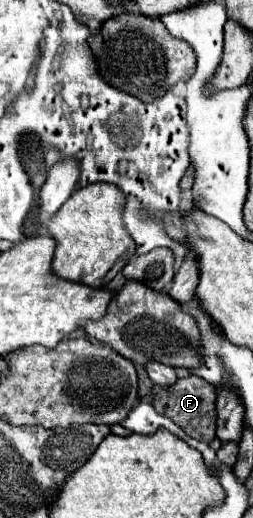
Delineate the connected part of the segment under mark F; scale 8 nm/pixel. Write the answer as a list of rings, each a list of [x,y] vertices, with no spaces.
[[[187,374],[187,376],[181,376],[175,384],[161,388],[157,394],[153,394],[151,404],[159,414],[171,418],[177,426],[181,426],[187,432],[187,436],[209,444],[215,438],[215,422],[217,422],[215,400],[217,400],[217,390],[213,390],[213,386],[209,386],[207,382],[201,382],[201,378],[193,374]]]

